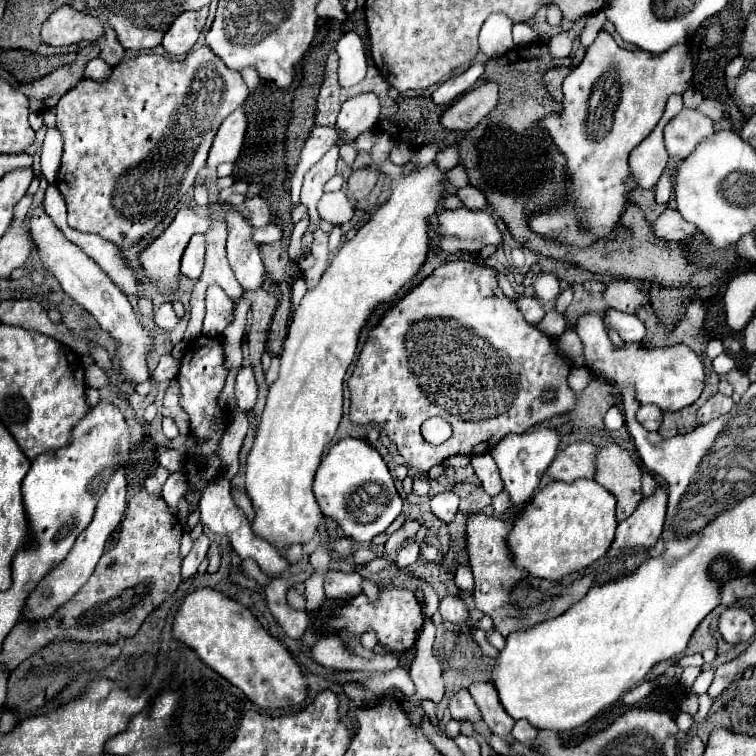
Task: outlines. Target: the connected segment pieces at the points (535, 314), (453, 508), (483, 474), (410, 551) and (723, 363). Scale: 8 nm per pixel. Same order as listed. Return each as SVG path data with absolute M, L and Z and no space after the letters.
M520 294L520 296L516 298L516 306L518 306L518 310L522 312L522 316L524 316L528 322L532 322L532 324L538 324L538 322L542 320L542 316L544 316L544 310L540 308L540 304L538 304L538 300L536 300L534 296L524 296L524 294Z
M440 492L430 500L430 506L444 524L450 524L458 512L458 496L452 492Z
M490 454L472 456L472 468L474 468L476 476L480 478L484 490L486 490L490 496L496 496L496 494L504 488L504 486L502 486L500 472L498 472L498 466L496 466L496 462L490 458Z
M408 542L404 548L398 550L398 556L396 556L396 566L398 568L406 568L406 566L412 566L416 560L418 560L418 544L416 542Z
M726 352L720 354L716 360L714 360L714 370L716 374L726 374L728 370L732 370L736 366L736 362L732 360Z

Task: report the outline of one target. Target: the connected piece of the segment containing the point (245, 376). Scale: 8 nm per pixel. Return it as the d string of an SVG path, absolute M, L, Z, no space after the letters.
M242 366L236 376L236 408L248 412L256 402L256 380L250 366Z

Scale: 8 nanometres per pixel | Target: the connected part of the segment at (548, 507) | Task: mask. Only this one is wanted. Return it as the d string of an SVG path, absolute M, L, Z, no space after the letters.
M582 478L570 484L550 482L514 518L514 528L508 534L508 548L516 568L536 578L558 580L590 566L602 558L614 542L618 526L614 510L616 498L594 480Z

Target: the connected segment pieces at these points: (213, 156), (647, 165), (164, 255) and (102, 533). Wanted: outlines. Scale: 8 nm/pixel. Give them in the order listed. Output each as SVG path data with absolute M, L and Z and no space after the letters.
M238 108L220 124L206 160L206 168L216 170L224 162L234 162L242 150L244 134L246 134L246 116L244 110Z
M670 96L668 104L666 104L666 112L662 116L662 120L658 122L658 126L650 132L650 136L646 136L640 146L636 146L628 158L630 164L630 176L636 180L638 188L642 190L652 190L662 174L662 170L666 168L668 162L668 152L664 148L664 138L662 138L662 130L668 124L668 120L672 116L676 116L682 110L682 96Z
M184 206L184 208L180 208L180 212L178 212L176 218L172 220L172 224L170 224L152 244L146 246L146 250L144 250L142 256L140 256L140 262L142 262L142 266L144 266L144 270L146 270L146 274L156 280L156 284L158 284L160 290L164 290L164 288L174 290L174 288L176 288L176 278L178 278L178 274L180 274L180 272L178 272L178 268L180 268L180 258L182 258L182 252L184 252L188 240L190 240L194 234L200 234L200 232L206 234L212 224L214 224L214 222L212 222L210 216L208 216L208 218L196 216L190 208Z
M116 466L104 494L100 496L100 500L96 504L96 512L94 512L94 518L92 518L90 526L78 536L78 540L76 540L74 548L70 550L68 558L56 570L52 570L52 574L48 574L48 578L44 578L44 582L40 582L40 586L36 586L36 590L30 594L28 606L24 608L24 618L26 620L48 618L58 606L62 606L68 598L72 598L88 582L90 574L94 572L94 568L96 568L96 564L98 564L98 560L104 552L108 536L120 524L120 520L124 518L124 510L126 510L126 476L124 476L124 468Z

